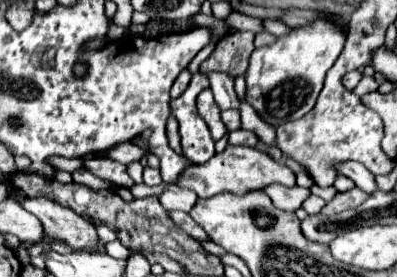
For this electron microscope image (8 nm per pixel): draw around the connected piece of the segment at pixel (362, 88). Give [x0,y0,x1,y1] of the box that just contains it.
[354,77,380,97]

